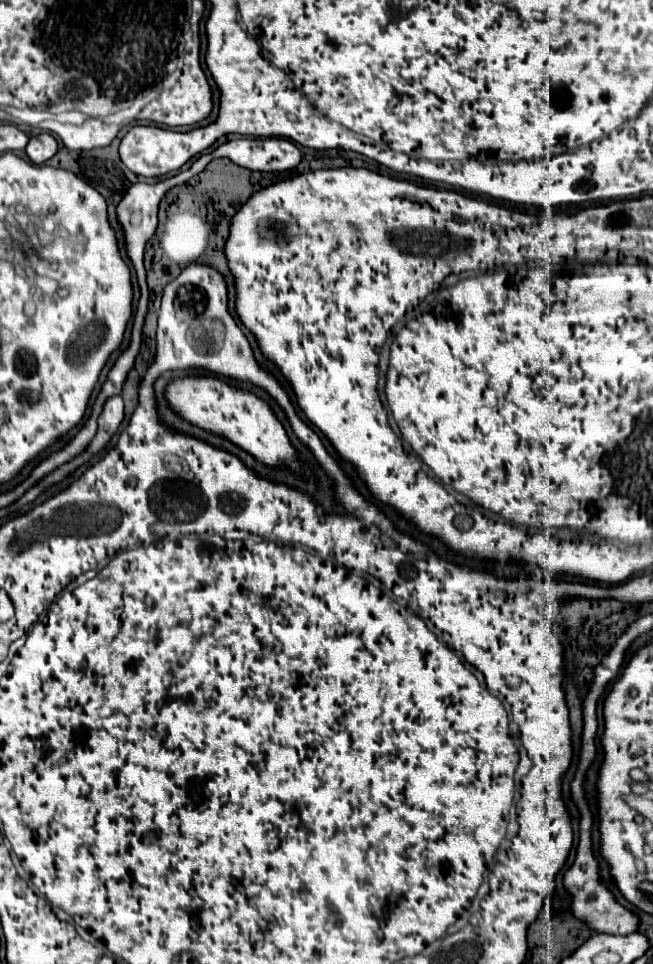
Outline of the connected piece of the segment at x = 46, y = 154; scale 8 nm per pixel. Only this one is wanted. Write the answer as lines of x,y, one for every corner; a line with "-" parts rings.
39,134
39,136
33,136
25,148
29,160
33,164
43,164
47,162
51,156
55,156
57,152
57,140
51,136
51,134

